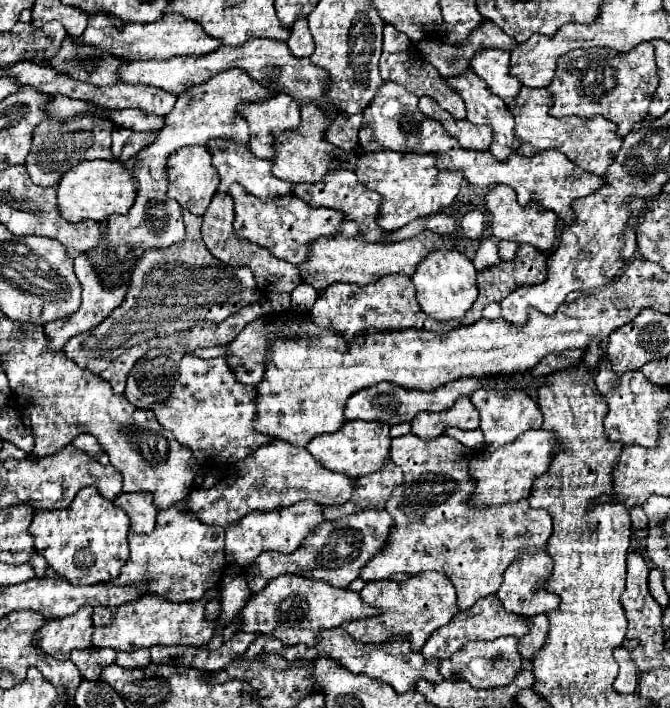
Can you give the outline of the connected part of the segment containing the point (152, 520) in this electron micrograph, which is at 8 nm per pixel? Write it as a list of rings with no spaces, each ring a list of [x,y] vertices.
[[[122,493],[116,497],[114,505],[120,505],[130,517],[130,531],[132,533],[152,533],[156,525],[158,507],[154,505],[152,493]]]

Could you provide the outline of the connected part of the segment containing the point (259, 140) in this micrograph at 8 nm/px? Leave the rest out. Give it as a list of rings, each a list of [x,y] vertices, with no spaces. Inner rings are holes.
[[[286,93],[268,101],[240,105],[240,115],[250,125],[250,151],[262,159],[274,159],[276,141],[272,129],[294,129],[300,125],[300,105]]]

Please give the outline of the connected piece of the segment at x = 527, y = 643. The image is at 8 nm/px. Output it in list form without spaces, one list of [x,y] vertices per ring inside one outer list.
[[[534,615],[532,617],[532,629],[528,633],[528,637],[520,639],[520,649],[528,649],[528,651],[538,651],[544,647],[546,641],[546,623],[544,623],[546,615]]]

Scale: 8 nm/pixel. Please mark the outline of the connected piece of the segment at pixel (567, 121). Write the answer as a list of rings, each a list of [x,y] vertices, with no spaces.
[[[522,87],[520,97],[508,105],[512,109],[512,115],[516,119],[516,137],[522,141],[520,149],[516,153],[520,155],[536,155],[548,149],[564,153],[572,163],[576,163],[580,169],[586,169],[596,175],[604,175],[606,169],[614,163],[624,137],[620,137],[614,129],[614,123],[608,121],[606,117],[552,117],[550,107],[552,107],[552,93],[548,89],[532,89],[532,87]]]

